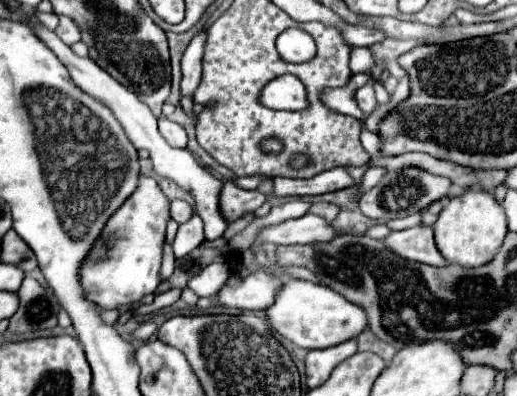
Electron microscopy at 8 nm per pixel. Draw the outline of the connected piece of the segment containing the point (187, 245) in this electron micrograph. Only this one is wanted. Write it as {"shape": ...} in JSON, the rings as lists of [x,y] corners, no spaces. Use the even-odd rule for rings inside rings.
{"shape":[[[193,215],[193,219],[189,219],[189,223],[179,225],[177,237],[173,241],[173,255],[175,255],[175,259],[185,257],[187,253],[191,253],[203,241],[205,241],[205,237],[203,237],[203,221],[201,221],[201,217]]]}

